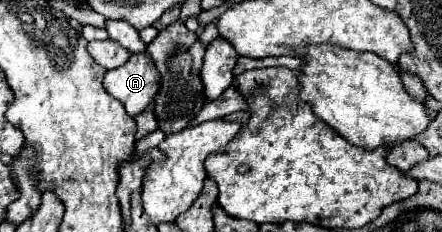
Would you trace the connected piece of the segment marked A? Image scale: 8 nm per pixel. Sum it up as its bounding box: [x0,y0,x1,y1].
[104,53,158,117]

